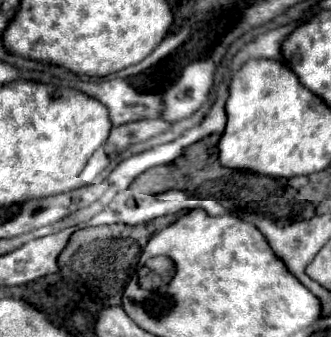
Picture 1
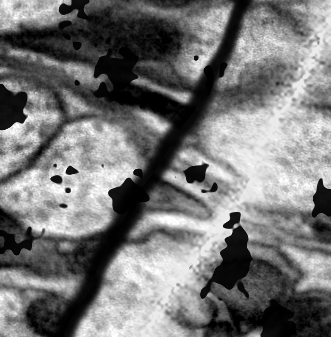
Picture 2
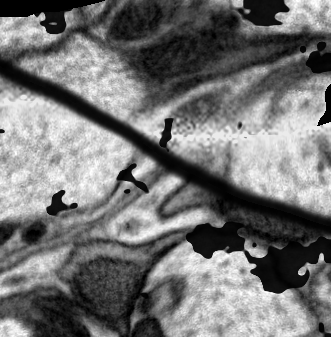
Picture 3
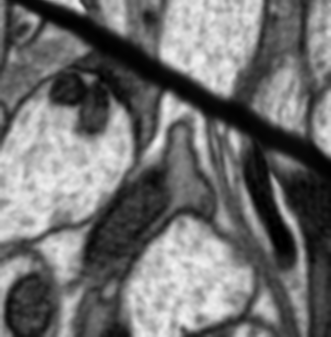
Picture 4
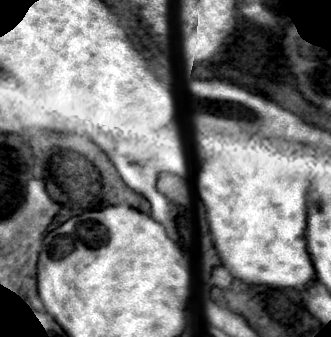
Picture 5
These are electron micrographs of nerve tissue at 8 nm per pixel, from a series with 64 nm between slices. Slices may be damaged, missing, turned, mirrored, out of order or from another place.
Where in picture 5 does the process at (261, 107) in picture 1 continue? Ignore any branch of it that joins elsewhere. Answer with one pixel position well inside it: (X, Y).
(254, 204)

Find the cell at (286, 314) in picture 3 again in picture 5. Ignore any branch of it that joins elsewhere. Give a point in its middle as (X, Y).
(113, 276)

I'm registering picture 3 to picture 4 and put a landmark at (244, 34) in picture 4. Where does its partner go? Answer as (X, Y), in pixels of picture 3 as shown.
(20, 127)

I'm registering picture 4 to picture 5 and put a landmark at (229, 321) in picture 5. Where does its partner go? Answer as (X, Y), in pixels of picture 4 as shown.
(71, 325)

